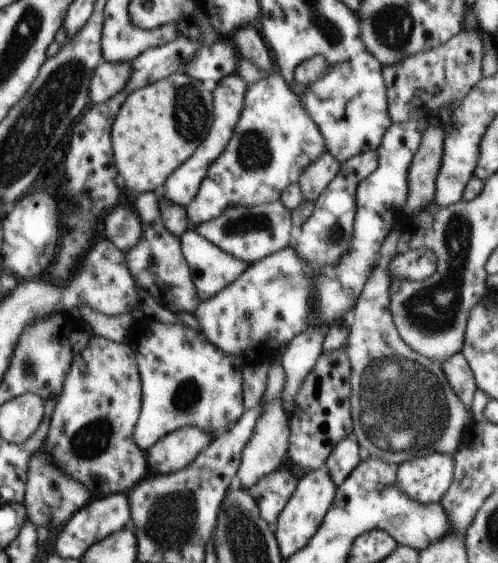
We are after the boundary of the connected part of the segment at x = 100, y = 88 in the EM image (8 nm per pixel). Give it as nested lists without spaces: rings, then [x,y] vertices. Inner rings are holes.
[[[103,61],[94,71],[95,75],[93,75],[91,85],[89,85],[90,103],[100,104],[117,95],[121,89],[125,89],[125,85],[131,77],[131,62]]]

